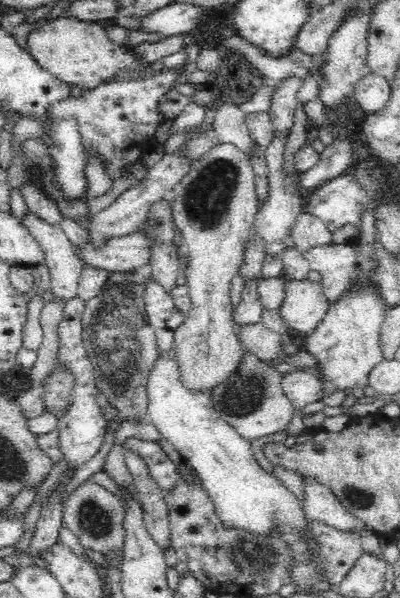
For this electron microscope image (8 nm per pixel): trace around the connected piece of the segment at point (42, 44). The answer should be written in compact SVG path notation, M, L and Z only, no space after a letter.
M69 16L47 20L40 27L33 29L27 38L27 49L42 69L69 86L71 84L79 86L83 91L97 89L103 83L111 81L127 81L123 78L123 70L135 70L137 73L137 69L147 67L137 54L132 55L125 50L125 46L109 39L105 27L100 22L81 21Z

